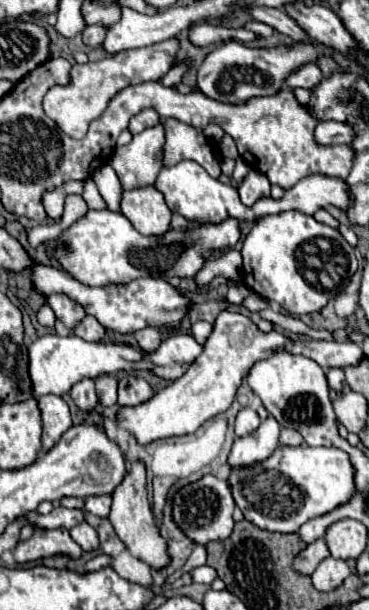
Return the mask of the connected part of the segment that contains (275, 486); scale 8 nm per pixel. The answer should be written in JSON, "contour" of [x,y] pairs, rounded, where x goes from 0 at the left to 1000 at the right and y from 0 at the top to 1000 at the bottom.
{"contour":[[[756,731],[718,757],[686,767],[631,767],[621,793],[637,826],[675,856],[729,872],[789,875],[832,852],[902,839],[957,816],[957,761],[946,757],[946,744],[919,734]]]}

